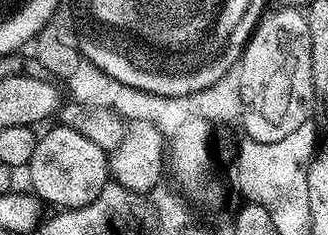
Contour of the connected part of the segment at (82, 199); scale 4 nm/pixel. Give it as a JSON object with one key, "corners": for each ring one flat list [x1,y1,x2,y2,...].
{"corners":[[62,126,53,128,39,136,36,151,32,151,29,188,47,206,59,205,56,207,62,211,83,209,104,191,111,176,107,150,96,147,92,139,84,139,78,131]]}

